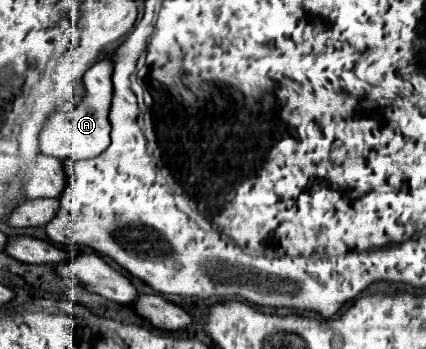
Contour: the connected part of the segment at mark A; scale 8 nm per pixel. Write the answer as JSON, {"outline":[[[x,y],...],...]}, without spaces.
{"outline":[[[113,52],[107,54],[105,58],[101,58],[99,62],[95,62],[91,66],[91,70],[85,72],[85,76],[83,76],[85,96],[81,98],[79,104],[67,102],[49,116],[49,120],[45,122],[45,126],[39,134],[41,154],[49,154],[59,160],[81,160],[81,158],[95,158],[101,152],[105,152],[105,148],[109,148],[109,144],[111,144],[109,106],[111,106],[111,96],[113,96],[111,56],[113,56]]]}

